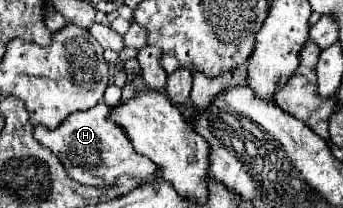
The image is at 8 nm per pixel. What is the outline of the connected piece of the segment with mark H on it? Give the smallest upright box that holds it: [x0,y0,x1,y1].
[33,103,157,185]

